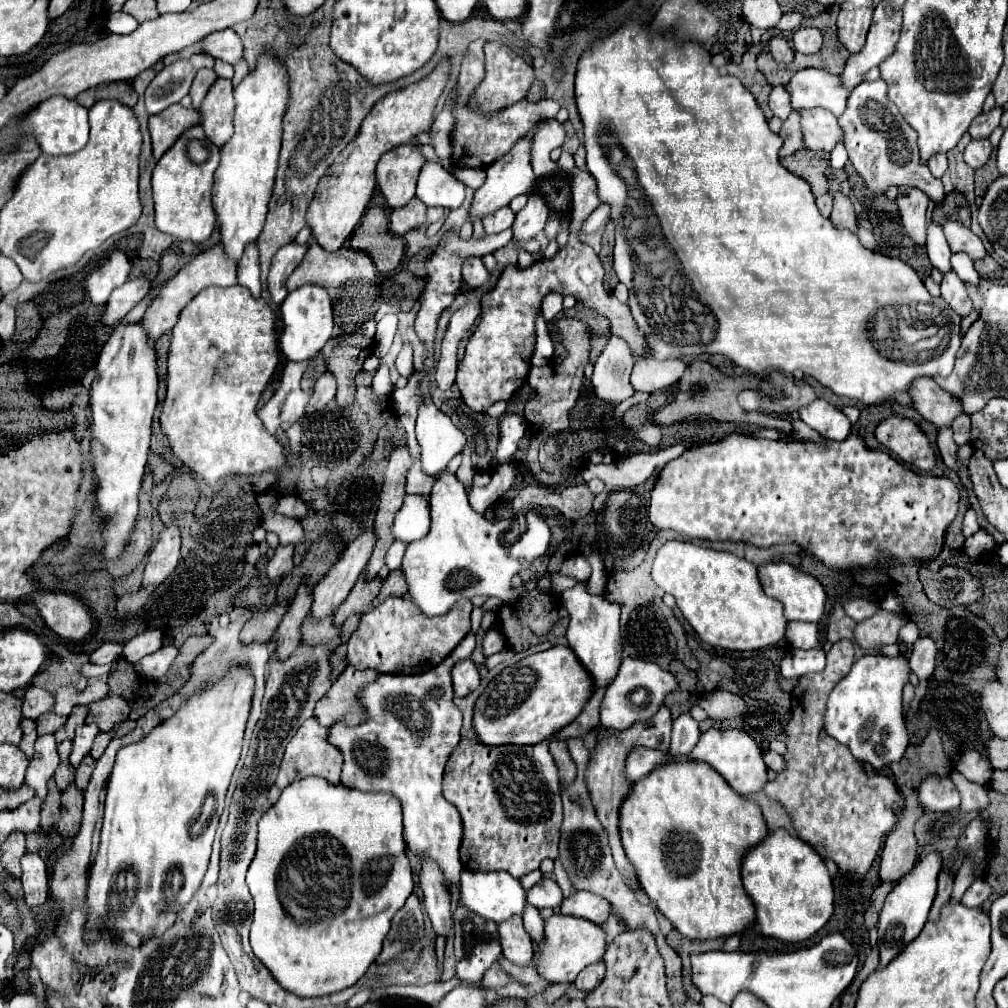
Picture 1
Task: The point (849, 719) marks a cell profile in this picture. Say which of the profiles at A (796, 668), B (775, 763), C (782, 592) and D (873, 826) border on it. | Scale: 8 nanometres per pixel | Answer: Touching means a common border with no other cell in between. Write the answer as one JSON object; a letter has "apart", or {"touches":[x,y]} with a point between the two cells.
{"A":"apart","B":"apart","C":"apart","D":{"touches":[852,753]}}

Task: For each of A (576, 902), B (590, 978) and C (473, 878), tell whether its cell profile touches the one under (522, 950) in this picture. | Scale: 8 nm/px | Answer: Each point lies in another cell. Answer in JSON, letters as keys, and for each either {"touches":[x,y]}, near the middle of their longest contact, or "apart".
{"A":"apart","B":"apart","C":{"touches":[509,918]}}

